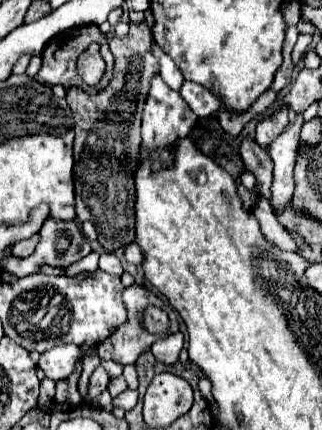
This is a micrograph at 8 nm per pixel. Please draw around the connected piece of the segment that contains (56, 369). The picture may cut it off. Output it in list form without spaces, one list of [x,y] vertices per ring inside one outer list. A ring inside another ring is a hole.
[[[74,344],[56,346],[54,350],[46,350],[46,354],[40,356],[38,368],[42,368],[46,372],[46,376],[56,382],[56,376],[60,372],[66,374],[66,378],[68,378],[76,370],[76,364],[82,360],[80,354],[82,354],[82,350]]]

